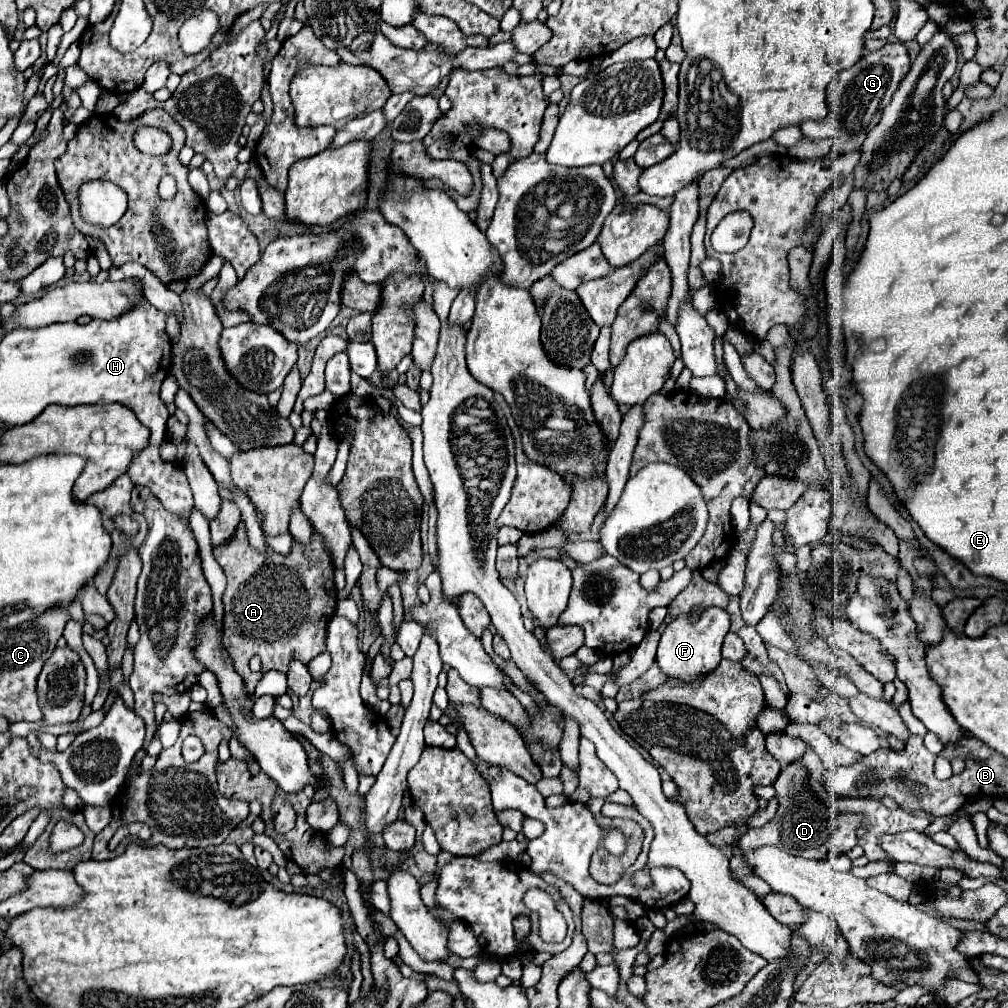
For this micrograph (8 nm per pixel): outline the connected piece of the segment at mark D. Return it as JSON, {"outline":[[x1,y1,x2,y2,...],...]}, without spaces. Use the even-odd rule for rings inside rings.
{"outline":[[801,760,789,762,785,768,781,768,781,772,773,784,775,792,777,792,775,800,779,802,779,808,777,808,771,822,767,822,761,828,749,828,743,833,740,833,738,828,734,826,723,828,708,834,707,839,713,846,719,848,729,860,732,855,725,846,735,840,741,842,741,846,745,846,745,850,753,848,753,846,771,844,771,846,777,846,777,848,781,848,793,856,801,856,801,858,817,858,817,860,829,858,829,860,833,860,839,854,847,854,857,844,855,830,867,822,865,814,863,812,843,812,843,830,841,830,837,810,829,808,829,804,825,804,825,800,815,798,815,792,811,792,809,780,811,780,809,770]]}

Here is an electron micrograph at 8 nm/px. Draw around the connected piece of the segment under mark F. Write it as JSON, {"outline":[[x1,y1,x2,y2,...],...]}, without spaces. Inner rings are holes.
{"outline":[[717,606,679,614,673,622,667,624,665,632,661,634,655,662,669,678,691,682,697,676,703,676,705,672,713,670,721,662,721,646,725,634,729,632,729,626,731,626,731,616,727,614,725,608],[693,618,697,618,697,622,693,622]]}

